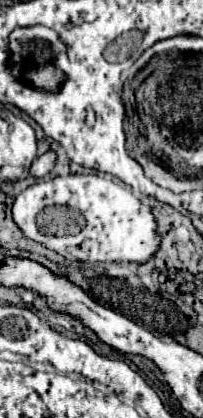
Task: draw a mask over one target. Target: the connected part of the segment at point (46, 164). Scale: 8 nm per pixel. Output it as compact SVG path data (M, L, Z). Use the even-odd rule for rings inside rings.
M50 151L50 153L44 153L44 155L40 155L40 157L34 161L30 173L32 173L34 177L42 177L42 175L46 175L46 173L52 171L54 161L56 161L56 155L54 155L52 151Z

